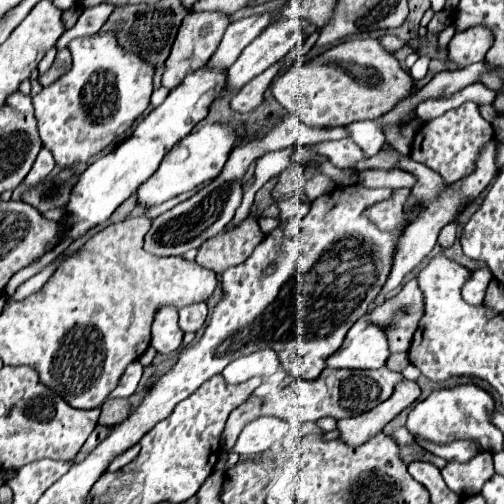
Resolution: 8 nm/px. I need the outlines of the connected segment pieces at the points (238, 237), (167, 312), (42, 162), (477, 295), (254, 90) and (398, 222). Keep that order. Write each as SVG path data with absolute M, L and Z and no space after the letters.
M246 218L238 228L224 230L220 236L202 244L196 262L204 268L214 270L218 276L232 266L242 264L254 248L264 240L264 234L256 218Z
M168 306L156 312L156 320L151 328L150 345L162 354L170 354L182 346L184 332L178 326L178 312Z
M42 148L40 154L38 154L38 158L36 158L36 162L34 162L34 166L32 166L32 170L30 170L28 176L24 178L24 184L26 184L28 188L40 184L40 182L52 172L52 168L54 168L52 154L50 154L46 148Z
M486 266L480 268L480 270L474 270L472 278L462 288L462 298L466 300L466 304L482 306L484 292L486 292L486 286L488 286L490 280L492 280L492 272L488 272Z
M286 58L272 64L268 70L264 70L252 82L248 82L240 92L236 92L236 96L232 96L232 100L230 100L232 110L236 110L236 112L252 112L252 110L256 110L264 102L264 92L268 90L274 76L280 72L280 68L284 64L286 64Z
M408 188L394 190L388 200L368 206L364 210L366 218L372 220L382 232L396 232L396 230L404 228L408 224L406 214L404 214L404 202L406 202L408 194L410 194Z

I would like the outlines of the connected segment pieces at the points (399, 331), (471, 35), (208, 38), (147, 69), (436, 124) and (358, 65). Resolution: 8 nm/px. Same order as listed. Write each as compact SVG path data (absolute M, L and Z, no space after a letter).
M418 278L406 282L400 294L388 298L384 304L368 312L368 320L386 332L392 354L408 352L422 316L424 294L418 286Z
M476 26L458 32L448 44L448 60L458 68L466 68L476 62L482 62L490 46L492 46L492 34L488 28Z
M190 10L180 24L172 52L164 64L162 86L176 88L184 80L184 76L202 68L208 62L208 56L212 56L212 52L216 52L220 38L224 36L228 24L230 24L230 14L226 14L226 12L194 12L194 10Z
M114 32L72 40L68 48L72 52L72 70L32 98L40 138L60 168L88 162L116 136L124 134L142 116L154 90L154 68L124 52L116 44Z
M466 102L460 108L448 110L446 114L438 116L436 120L430 120L420 126L416 132L414 144L412 144L412 160L426 164L428 168L436 170L446 183L452 184L458 179L474 172L474 162L478 154L482 152L484 144L488 144L494 138L494 128L490 122L486 122L480 114L478 104Z
M354 38L332 46L324 54L292 68L272 84L274 98L296 114L306 126L332 128L348 126L356 120L374 120L392 110L398 100L406 98L414 80L404 72L398 60L386 52L374 38Z

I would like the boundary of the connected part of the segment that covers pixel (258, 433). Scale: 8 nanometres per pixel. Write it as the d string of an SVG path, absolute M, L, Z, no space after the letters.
M260 416L242 430L238 442L234 444L234 452L238 452L244 458L256 456L268 450L274 442L282 440L288 434L288 430L290 424L286 420L280 420L276 416Z

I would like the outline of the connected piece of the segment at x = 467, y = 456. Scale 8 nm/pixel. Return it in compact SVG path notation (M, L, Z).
M418 440L418 444L446 461L455 459L458 462L467 462L482 450L468 440L457 440L450 444L424 444L424 440Z

